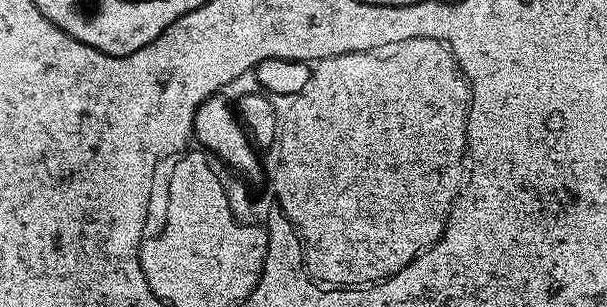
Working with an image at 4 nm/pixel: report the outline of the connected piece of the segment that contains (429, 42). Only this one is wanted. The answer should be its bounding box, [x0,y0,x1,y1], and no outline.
[262,36,474,282]

